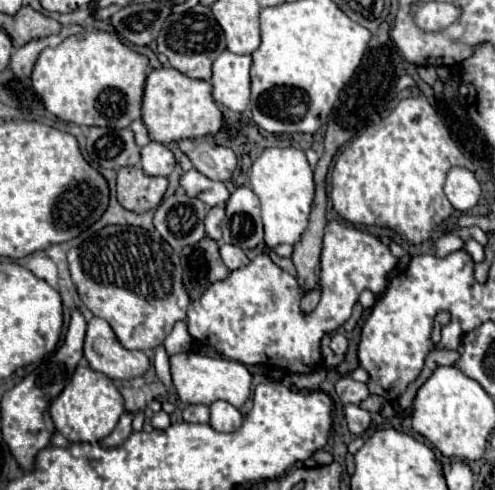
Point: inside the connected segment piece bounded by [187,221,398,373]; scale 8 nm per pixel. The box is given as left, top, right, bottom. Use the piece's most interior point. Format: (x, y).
(228, 317)

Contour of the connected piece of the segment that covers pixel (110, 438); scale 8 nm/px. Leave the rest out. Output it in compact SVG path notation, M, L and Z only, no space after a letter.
M131 413L121 415L121 419L119 419L117 427L111 431L111 435L107 435L107 437L101 441L101 447L105 447L105 449L119 447L119 445L131 435L131 421L133 421L133 415L131 415Z

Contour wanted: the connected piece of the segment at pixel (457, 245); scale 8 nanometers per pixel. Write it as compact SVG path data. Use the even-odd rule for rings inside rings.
M453 231L453 233L449 233L449 235L445 235L445 237L439 237L437 241L433 241L433 247L435 247L435 253L437 253L439 257L445 257L447 253L461 249L463 243L465 243L465 241L459 237L459 233Z

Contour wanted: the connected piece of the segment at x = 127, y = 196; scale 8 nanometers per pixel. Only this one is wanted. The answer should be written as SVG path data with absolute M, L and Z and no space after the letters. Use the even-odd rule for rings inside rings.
M121 167L117 173L117 199L133 213L157 209L165 189L167 177L149 177L141 167Z

